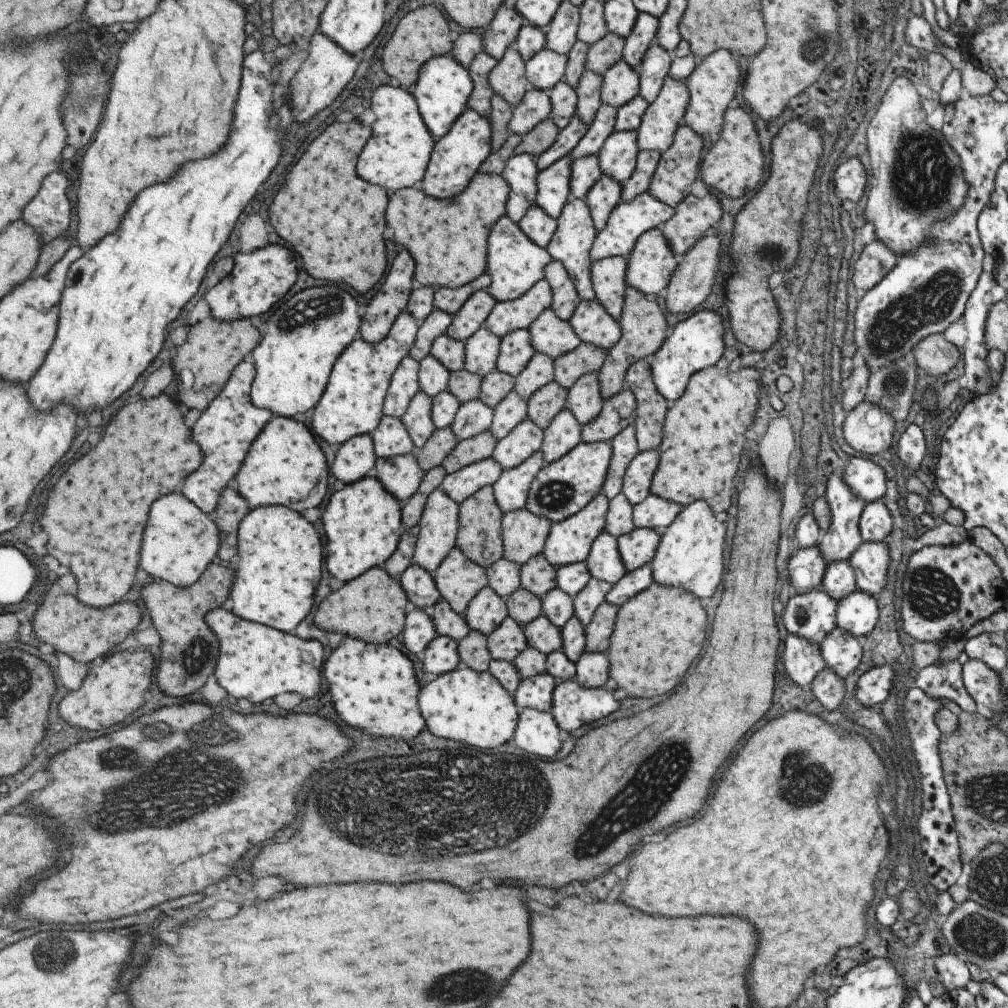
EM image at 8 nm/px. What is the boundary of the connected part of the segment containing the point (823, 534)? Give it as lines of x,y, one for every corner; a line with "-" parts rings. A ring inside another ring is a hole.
831,473
826,480
824,499
829,505
831,520
829,528
826,531
820,531
815,545
818,546
824,562
831,564
832,562
848,559
858,544
862,542
858,529
858,520
865,502
846,485
842,476
834,473

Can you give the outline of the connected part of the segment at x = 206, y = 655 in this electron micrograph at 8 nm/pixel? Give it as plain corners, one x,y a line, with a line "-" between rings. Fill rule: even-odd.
211,563
204,575
190,587
178,587
166,580
157,580
143,590
141,598
153,626
161,636
161,668
158,669
159,686
169,696
191,696
199,692
205,682
215,674
220,660
221,643
216,632
206,620
208,612
227,606
232,588
236,582
236,570
233,563
230,567

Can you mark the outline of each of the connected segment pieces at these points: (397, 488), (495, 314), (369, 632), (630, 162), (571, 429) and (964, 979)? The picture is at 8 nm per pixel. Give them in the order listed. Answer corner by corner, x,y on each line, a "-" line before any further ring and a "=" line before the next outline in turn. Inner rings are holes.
419,450
395,455
388,459
376,458
372,476
382,484
382,487
392,494
401,505
418,489
423,475
418,458
=
545,279
538,280
519,298
510,301
497,301
484,324
496,337
508,335
517,329
526,329
550,306
552,288
=
381,566
362,572
344,583
338,590
327,594
313,614
313,620
314,625
321,630
341,632
347,637
381,644
387,643
402,632
404,614
408,607
409,602
399,580
389,576
=
613,131
597,152
602,174
622,185
635,168
638,152
635,131
=
567,408
561,409
543,429
540,450
544,464
566,455
580,441
580,424
=
949,952
933,958
938,980
946,991
963,989
969,982
969,965

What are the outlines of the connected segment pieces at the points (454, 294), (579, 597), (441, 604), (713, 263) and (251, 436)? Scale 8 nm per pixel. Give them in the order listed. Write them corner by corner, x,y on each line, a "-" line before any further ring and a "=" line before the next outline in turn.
483,273
471,282
457,288
436,287
433,306
435,309
454,315
469,296
474,292
486,290
489,285
489,275
=
591,577
587,584
572,598
573,612
580,625
585,626
596,608
604,601
606,592
612,587
608,582
=
442,598
424,611
431,617
437,635
445,635
459,642
470,631
463,616
454,613
=
713,232
703,235
684,254
678,257
678,263
668,282
665,304
669,312
688,315
695,310
707,296
717,278
719,266
719,238
=
248,359
233,371
232,378
224,391
209,405
201,415
201,420
193,428
193,436
205,452
209,452
209,460
185,482
185,496
193,500
206,513
214,514
218,508
222,492
231,484
241,470
249,451
263,428
271,423
275,416
267,409
257,408
252,401
252,386
256,382
257,367
253,360

